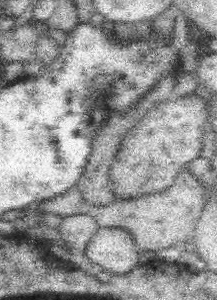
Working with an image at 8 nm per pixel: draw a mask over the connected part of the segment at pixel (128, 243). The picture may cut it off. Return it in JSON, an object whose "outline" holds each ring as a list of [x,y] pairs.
{"outline":[[[99,227],[84,251],[93,261],[111,275],[126,273],[138,263],[138,247],[132,234],[120,227]]]}

